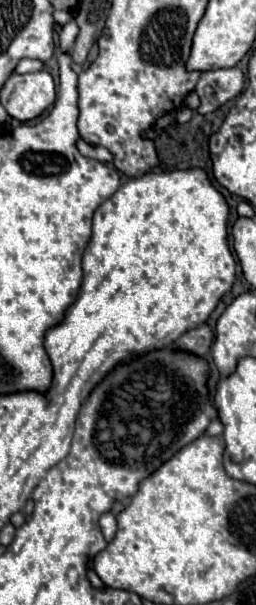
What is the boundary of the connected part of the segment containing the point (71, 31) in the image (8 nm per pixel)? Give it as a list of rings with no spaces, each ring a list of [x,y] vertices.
[[[70,21],[68,25],[64,25],[62,31],[60,31],[60,35],[58,35],[60,37],[60,49],[62,51],[72,51],[76,35],[78,35],[78,25],[74,21]]]

